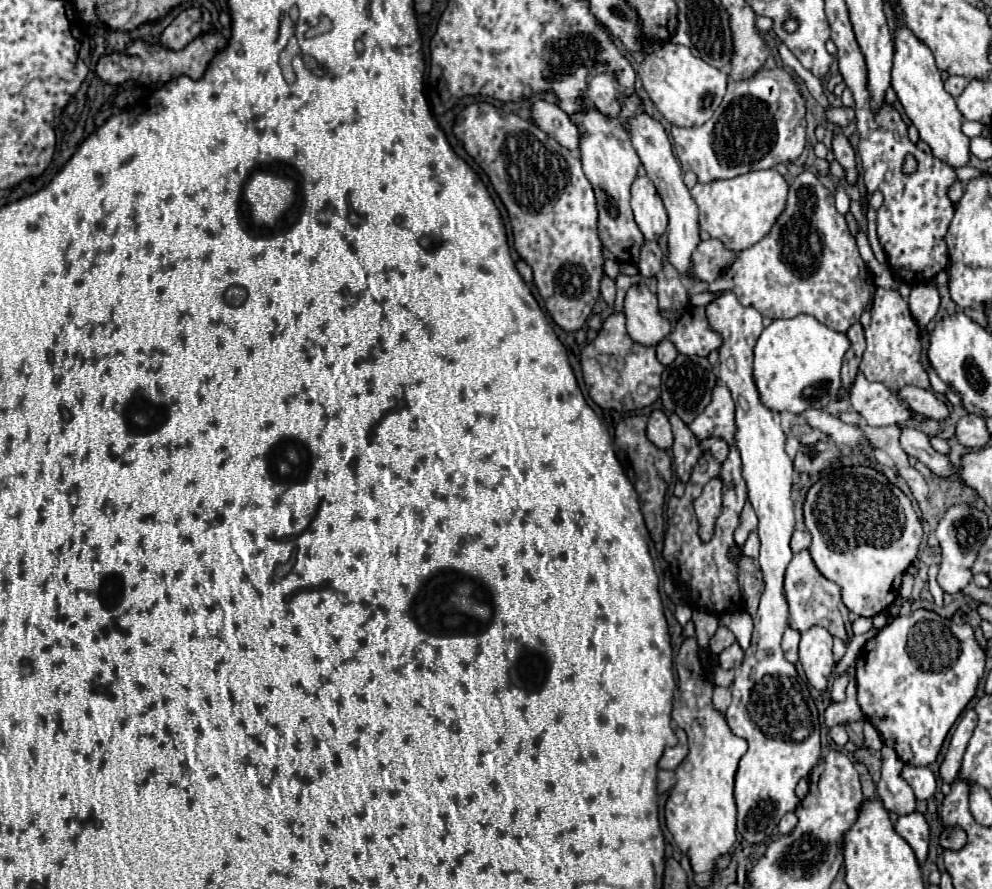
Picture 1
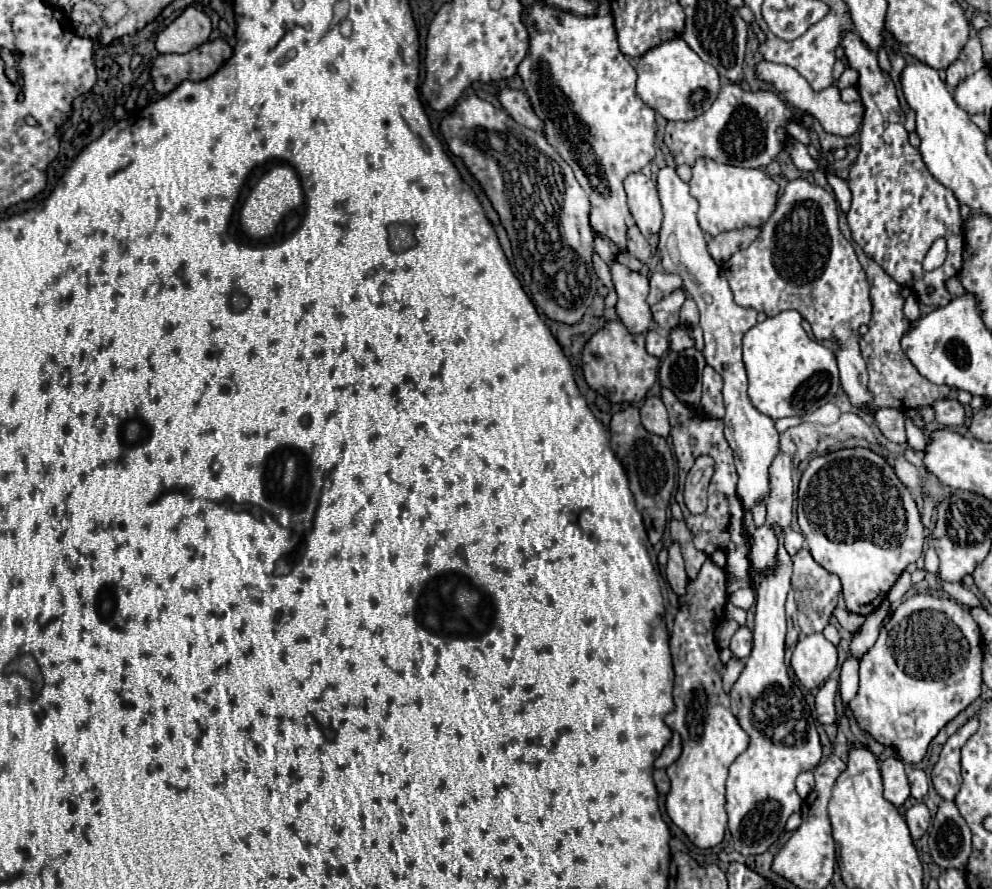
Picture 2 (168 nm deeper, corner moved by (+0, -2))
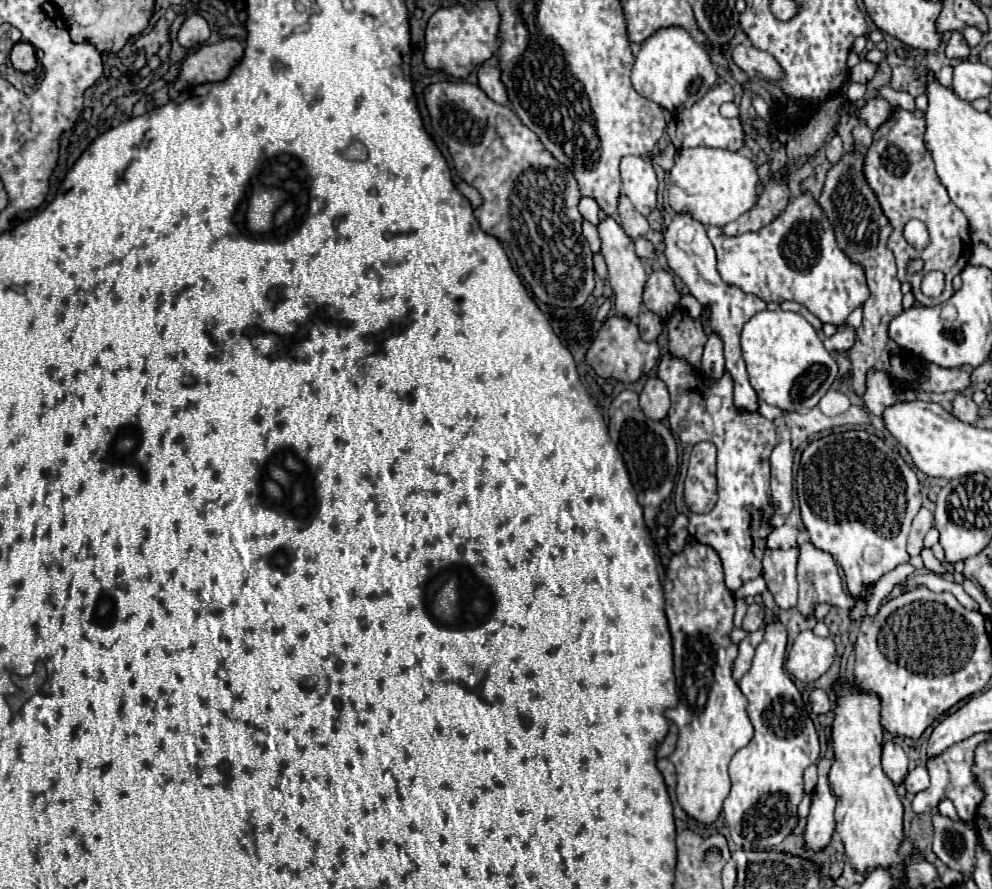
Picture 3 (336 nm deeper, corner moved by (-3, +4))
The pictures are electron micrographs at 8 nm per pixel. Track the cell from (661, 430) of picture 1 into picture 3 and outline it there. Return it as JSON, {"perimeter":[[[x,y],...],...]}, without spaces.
{"perimeter":[[[650,376],[646,380],[646,384],[640,392],[640,408],[652,420],[666,418],[666,414],[670,410],[670,398],[668,398],[668,388],[660,378]]]}

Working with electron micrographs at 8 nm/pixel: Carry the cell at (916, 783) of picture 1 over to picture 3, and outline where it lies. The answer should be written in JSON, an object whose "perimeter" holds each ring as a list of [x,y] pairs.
{"perimeter":[[[916,766],[904,780],[906,792],[910,792],[910,794],[918,794],[918,792],[926,790],[928,784],[930,784],[930,776],[928,776],[928,770],[922,766]]]}

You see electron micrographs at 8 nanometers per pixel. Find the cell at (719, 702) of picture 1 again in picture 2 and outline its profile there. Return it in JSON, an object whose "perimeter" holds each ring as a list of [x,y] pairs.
{"perimeter":[[[731,658],[729,664],[725,666],[725,672],[723,672],[723,690],[725,690],[725,692],[731,690],[731,686],[733,686],[735,680],[739,678],[741,670],[743,670],[743,660],[733,660],[733,658]]]}

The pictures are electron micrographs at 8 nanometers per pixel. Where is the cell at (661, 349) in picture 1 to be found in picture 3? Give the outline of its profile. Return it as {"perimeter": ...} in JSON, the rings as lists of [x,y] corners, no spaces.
{"perimeter":[[[642,310],[638,314],[638,330],[640,330],[640,338],[644,342],[652,342],[658,338],[658,334],[662,332],[664,324],[662,318],[658,314],[652,314],[650,310]]]}

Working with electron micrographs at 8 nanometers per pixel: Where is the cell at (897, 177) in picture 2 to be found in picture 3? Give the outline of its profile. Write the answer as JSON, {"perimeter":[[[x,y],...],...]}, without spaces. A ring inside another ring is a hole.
{"perimeter":[[[896,108],[890,120],[880,126],[874,134],[874,142],[868,148],[866,154],[866,164],[864,164],[864,174],[868,178],[868,184],[876,192],[880,206],[890,220],[894,232],[888,240],[888,248],[896,256],[896,266],[898,266],[898,280],[908,282],[912,286],[914,298],[924,304],[924,306],[936,306],[946,302],[954,290],[952,290],[952,278],[962,272],[962,268],[968,264],[970,254],[972,254],[972,242],[970,242],[970,230],[968,230],[968,218],[964,218],[964,212],[950,200],[944,184],[940,182],[936,170],[934,170],[934,160],[930,156],[930,150],[924,144],[924,132],[926,132],[926,118],[924,112],[914,110],[914,112],[904,112],[902,108]],[[918,218],[926,224],[930,232],[930,246],[924,248],[922,252],[914,250],[902,236],[902,228],[908,220]],[[914,258],[922,258],[924,270],[920,274],[906,274],[906,264]],[[940,270],[946,276],[946,286],[940,298],[928,298],[920,292],[920,282],[922,278],[932,272]]]}

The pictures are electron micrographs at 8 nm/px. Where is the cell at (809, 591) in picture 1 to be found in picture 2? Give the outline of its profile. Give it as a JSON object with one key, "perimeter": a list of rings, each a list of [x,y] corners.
{"perimeter":[[[801,548],[793,556],[793,592],[795,592],[795,602],[799,610],[799,626],[803,634],[813,634],[813,632],[823,632],[823,628],[831,622],[833,610],[837,606],[839,594],[841,594],[841,582],[835,574],[829,574],[825,568],[821,568],[813,556],[809,554],[807,548]]]}

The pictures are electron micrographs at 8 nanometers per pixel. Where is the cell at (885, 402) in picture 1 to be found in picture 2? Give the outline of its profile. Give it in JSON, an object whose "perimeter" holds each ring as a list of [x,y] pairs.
{"perimeter":[[[805,178],[791,180],[757,240],[749,248],[735,252],[723,268],[739,306],[765,312],[767,316],[797,310],[811,324],[815,338],[839,342],[841,352],[837,352],[837,364],[841,388],[857,410],[875,416],[879,408],[871,406],[873,392],[867,386],[867,370],[857,336],[857,328],[871,320],[869,284],[837,220],[837,202],[827,190]]]}

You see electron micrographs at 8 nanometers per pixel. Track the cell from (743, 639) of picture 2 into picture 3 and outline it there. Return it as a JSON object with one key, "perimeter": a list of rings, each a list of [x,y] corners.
{"perimeter":[[[750,604],[748,606],[748,612],[744,616],[744,622],[742,622],[742,628],[746,632],[754,632],[758,630],[760,626],[764,624],[764,604]]]}

